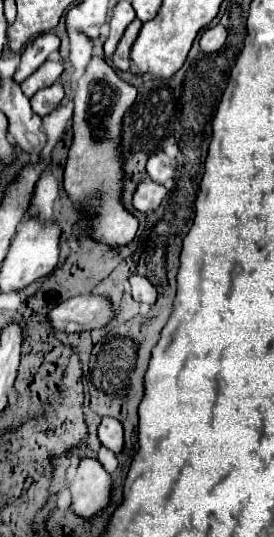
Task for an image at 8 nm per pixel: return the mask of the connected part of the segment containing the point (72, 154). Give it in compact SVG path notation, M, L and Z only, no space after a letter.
M91 57L85 73L77 81L75 89L75 115L73 115L73 145L69 149L69 159L65 167L65 191L71 197L71 201L81 201L85 205L91 205L89 201L93 199L95 205L95 215L91 217L93 223L93 237L101 243L107 245L127 245L137 231L137 219L125 211L123 203L119 201L121 195L121 153L119 153L119 143L121 143L121 117L123 113L133 105L137 97L137 89L117 77L113 67L101 59L101 57Z

